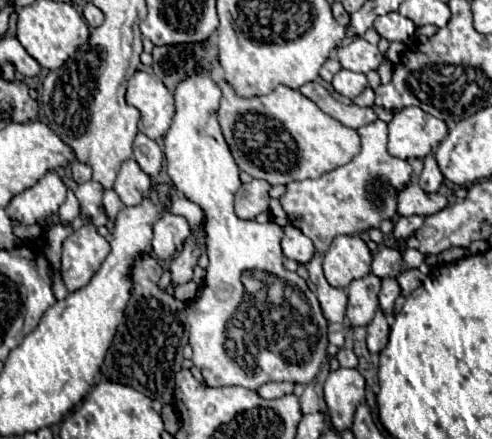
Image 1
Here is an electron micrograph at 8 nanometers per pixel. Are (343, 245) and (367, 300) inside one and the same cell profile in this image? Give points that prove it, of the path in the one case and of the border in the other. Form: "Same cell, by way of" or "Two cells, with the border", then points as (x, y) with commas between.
Two cells, with the border (346, 290), (347, 287), (350, 285), (350, 282), (352, 282), (352, 280), (359, 280), (360, 278), (364, 278), (364, 276), (367, 276), (371, 273)

